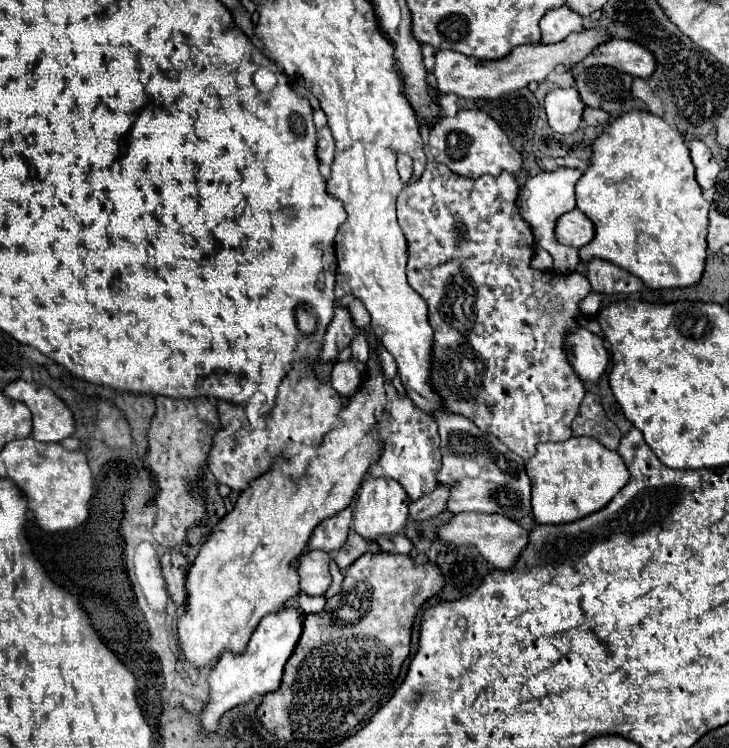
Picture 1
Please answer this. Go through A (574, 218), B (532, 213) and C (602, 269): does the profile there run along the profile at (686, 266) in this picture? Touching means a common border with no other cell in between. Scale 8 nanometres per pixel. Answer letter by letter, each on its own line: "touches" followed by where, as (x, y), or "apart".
A: touches (591, 221)
B: touches (574, 190)
C: touches (619, 267)

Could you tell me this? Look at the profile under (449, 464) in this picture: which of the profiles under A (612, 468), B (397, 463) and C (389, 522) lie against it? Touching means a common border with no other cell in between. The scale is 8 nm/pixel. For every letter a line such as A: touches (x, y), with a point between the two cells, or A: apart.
A: touches (530, 487)
B: touches (439, 449)
C: apart

